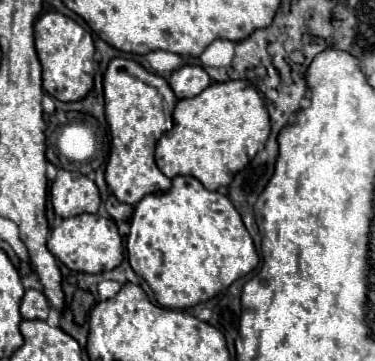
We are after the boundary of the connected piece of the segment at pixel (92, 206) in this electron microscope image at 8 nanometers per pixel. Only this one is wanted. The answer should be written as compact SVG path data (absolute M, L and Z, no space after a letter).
M59 169L51 185L51 203L59 217L97 213L101 197L97 185L79 171Z

